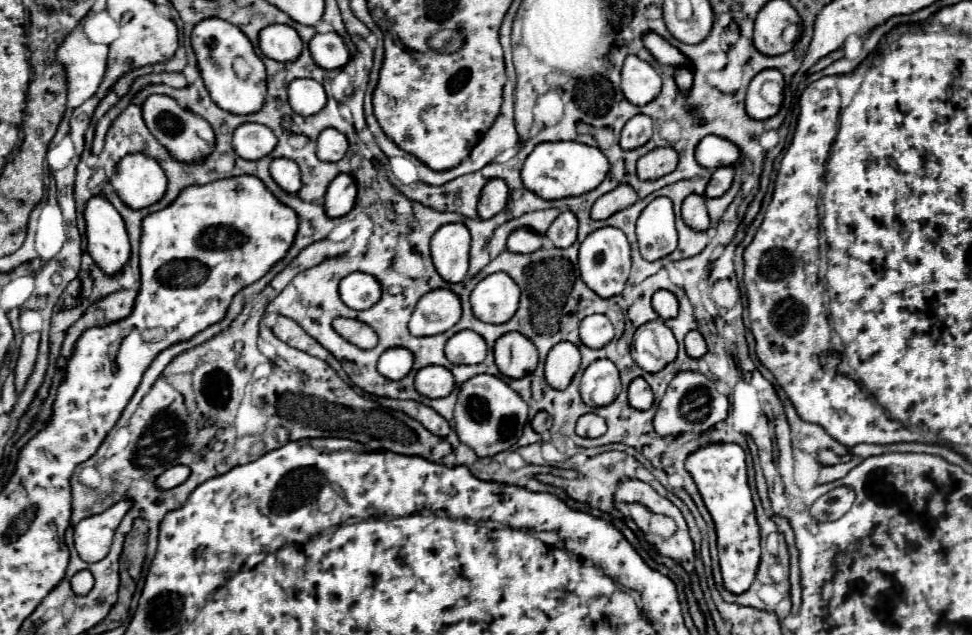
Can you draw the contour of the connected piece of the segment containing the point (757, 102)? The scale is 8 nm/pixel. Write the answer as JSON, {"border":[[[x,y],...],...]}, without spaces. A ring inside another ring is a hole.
{"border":[[[763,70],[763,72],[759,72],[753,80],[751,80],[751,84],[749,84],[749,88],[747,88],[747,104],[745,104],[745,108],[747,108],[747,114],[751,116],[751,118],[755,118],[755,120],[765,120],[765,118],[771,118],[771,116],[775,116],[777,112],[779,112],[779,106],[781,104],[771,104],[763,94],[761,94],[761,88],[767,84],[767,82],[777,82],[779,84],[779,92],[781,92],[781,88],[783,88],[783,74],[779,72],[779,70]]]}

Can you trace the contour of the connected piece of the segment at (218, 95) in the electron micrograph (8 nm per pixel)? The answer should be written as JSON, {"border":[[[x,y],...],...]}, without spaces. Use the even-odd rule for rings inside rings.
{"border":[[[221,18],[201,20],[195,26],[193,34],[191,34],[191,44],[193,44],[193,50],[197,54],[199,72],[203,76],[205,88],[207,88],[211,100],[219,108],[223,108],[227,112],[233,112],[233,114],[253,114],[263,106],[263,100],[265,100],[265,94],[267,94],[265,64],[255,54],[253,44],[249,42],[249,38],[237,26],[233,26],[233,24],[229,24],[229,22],[221,20]],[[237,56],[245,58],[249,62],[249,66],[253,68],[253,72],[249,74],[247,80],[237,78],[237,74],[233,70],[233,60]]]}

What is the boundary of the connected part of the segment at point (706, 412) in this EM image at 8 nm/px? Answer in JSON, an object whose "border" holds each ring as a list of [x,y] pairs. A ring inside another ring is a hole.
{"border":[[[681,372],[671,380],[663,400],[657,406],[657,414],[653,420],[655,432],[659,436],[679,436],[679,434],[703,434],[715,424],[723,422],[729,412],[729,400],[725,394],[717,392],[715,382],[697,372]]]}

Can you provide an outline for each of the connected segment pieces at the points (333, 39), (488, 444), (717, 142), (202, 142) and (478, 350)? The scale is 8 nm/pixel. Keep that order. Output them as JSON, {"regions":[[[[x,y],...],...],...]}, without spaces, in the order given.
{"regions":[[[[317,32],[309,42],[309,50],[315,64],[325,70],[343,68],[351,60],[349,48],[337,32],[325,32],[325,34]]],[[[477,374],[459,388],[455,404],[455,432],[477,456],[495,456],[517,444],[527,424],[527,402],[501,378],[491,374]]],[[[705,136],[695,150],[695,158],[701,166],[717,170],[721,166],[735,166],[741,160],[741,150],[721,136]]],[[[149,96],[143,104],[143,120],[151,134],[159,140],[163,148],[171,154],[173,160],[185,164],[199,164],[215,150],[215,134],[209,122],[195,116],[189,110],[183,110],[173,98],[169,96]]],[[[463,330],[449,338],[449,342],[445,344],[445,356],[453,364],[479,364],[487,356],[487,344],[481,334]]]]}

